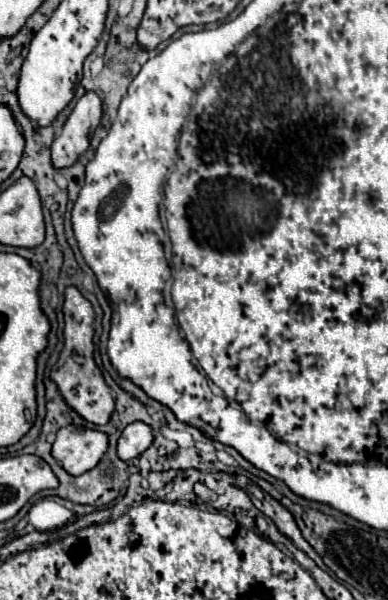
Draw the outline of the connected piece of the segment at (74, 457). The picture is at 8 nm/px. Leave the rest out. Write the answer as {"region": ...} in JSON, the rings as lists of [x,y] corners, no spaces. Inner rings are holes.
{"region":[[[76,425],[62,427],[52,445],[52,457],[70,475],[82,475],[96,467],[108,447],[108,437],[96,429],[80,429]]]}

